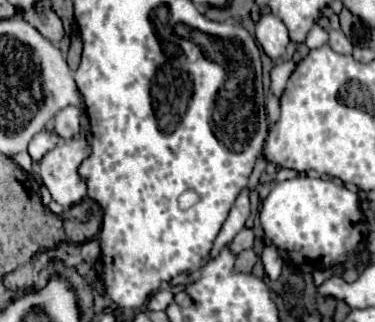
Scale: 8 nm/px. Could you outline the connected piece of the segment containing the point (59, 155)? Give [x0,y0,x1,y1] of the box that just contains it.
[40,136,90,208]

